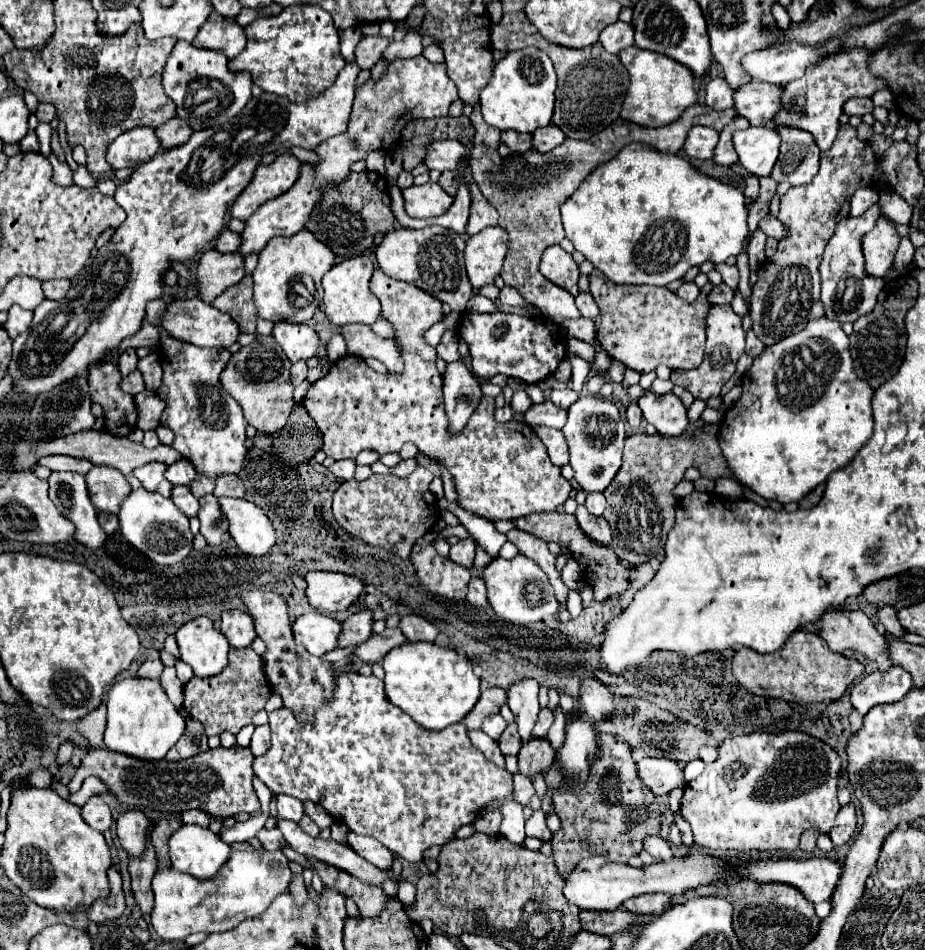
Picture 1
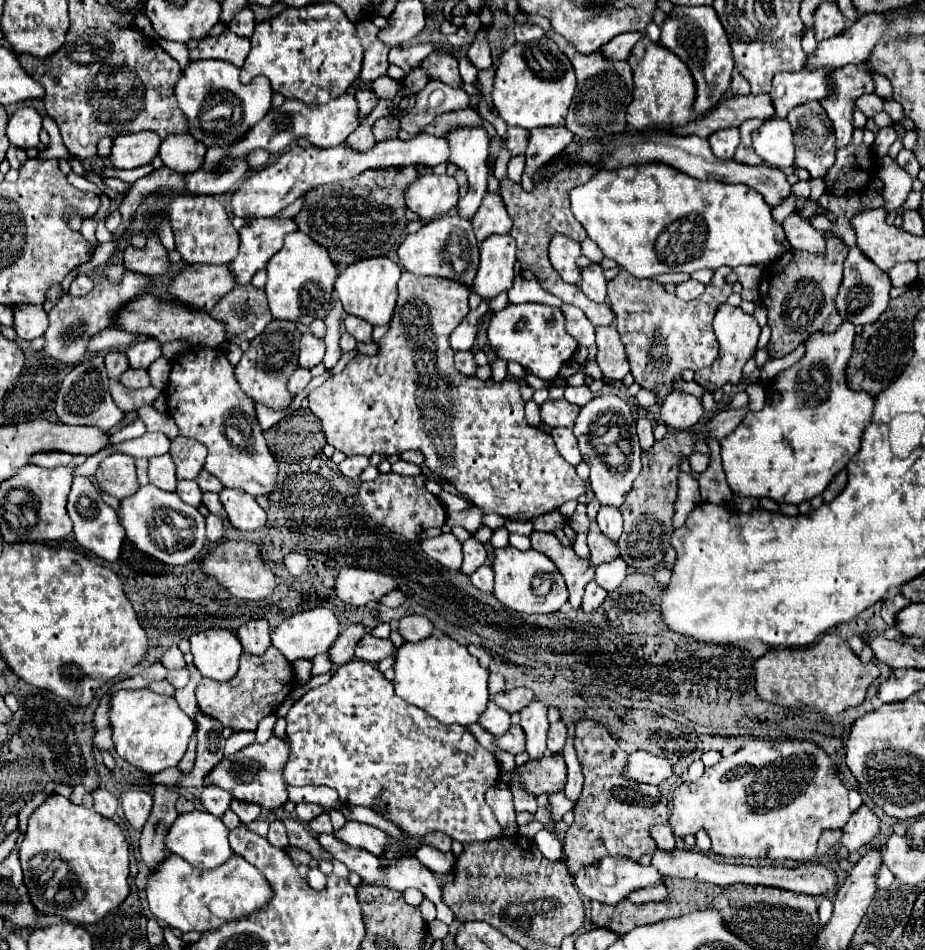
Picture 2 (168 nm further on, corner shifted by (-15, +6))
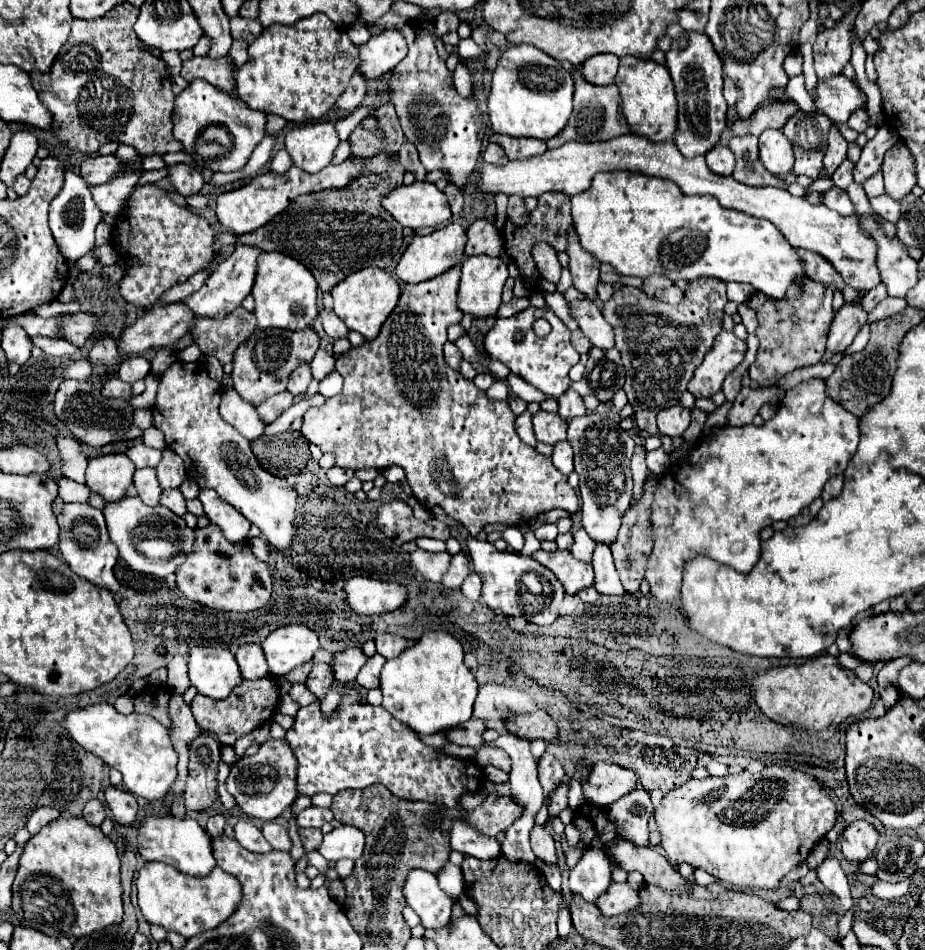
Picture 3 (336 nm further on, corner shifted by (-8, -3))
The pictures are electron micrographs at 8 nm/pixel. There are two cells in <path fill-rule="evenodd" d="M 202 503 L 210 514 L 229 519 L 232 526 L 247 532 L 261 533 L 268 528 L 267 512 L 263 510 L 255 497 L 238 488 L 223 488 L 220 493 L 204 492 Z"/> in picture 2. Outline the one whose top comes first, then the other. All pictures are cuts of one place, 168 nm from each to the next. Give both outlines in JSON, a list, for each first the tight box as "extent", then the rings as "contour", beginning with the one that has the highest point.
[{"extent":[219,488,268,533],"contour":[[[223,488],[219,493],[227,519],[234,528],[247,532],[261,533],[268,528],[267,512],[263,510],[255,497],[238,488]]]},{"extent":[202,492,227,520],"contour":[[[204,492],[202,503],[209,509],[210,514],[222,518],[222,520],[227,519],[226,510],[223,509],[223,504],[219,493],[214,492]]]}]

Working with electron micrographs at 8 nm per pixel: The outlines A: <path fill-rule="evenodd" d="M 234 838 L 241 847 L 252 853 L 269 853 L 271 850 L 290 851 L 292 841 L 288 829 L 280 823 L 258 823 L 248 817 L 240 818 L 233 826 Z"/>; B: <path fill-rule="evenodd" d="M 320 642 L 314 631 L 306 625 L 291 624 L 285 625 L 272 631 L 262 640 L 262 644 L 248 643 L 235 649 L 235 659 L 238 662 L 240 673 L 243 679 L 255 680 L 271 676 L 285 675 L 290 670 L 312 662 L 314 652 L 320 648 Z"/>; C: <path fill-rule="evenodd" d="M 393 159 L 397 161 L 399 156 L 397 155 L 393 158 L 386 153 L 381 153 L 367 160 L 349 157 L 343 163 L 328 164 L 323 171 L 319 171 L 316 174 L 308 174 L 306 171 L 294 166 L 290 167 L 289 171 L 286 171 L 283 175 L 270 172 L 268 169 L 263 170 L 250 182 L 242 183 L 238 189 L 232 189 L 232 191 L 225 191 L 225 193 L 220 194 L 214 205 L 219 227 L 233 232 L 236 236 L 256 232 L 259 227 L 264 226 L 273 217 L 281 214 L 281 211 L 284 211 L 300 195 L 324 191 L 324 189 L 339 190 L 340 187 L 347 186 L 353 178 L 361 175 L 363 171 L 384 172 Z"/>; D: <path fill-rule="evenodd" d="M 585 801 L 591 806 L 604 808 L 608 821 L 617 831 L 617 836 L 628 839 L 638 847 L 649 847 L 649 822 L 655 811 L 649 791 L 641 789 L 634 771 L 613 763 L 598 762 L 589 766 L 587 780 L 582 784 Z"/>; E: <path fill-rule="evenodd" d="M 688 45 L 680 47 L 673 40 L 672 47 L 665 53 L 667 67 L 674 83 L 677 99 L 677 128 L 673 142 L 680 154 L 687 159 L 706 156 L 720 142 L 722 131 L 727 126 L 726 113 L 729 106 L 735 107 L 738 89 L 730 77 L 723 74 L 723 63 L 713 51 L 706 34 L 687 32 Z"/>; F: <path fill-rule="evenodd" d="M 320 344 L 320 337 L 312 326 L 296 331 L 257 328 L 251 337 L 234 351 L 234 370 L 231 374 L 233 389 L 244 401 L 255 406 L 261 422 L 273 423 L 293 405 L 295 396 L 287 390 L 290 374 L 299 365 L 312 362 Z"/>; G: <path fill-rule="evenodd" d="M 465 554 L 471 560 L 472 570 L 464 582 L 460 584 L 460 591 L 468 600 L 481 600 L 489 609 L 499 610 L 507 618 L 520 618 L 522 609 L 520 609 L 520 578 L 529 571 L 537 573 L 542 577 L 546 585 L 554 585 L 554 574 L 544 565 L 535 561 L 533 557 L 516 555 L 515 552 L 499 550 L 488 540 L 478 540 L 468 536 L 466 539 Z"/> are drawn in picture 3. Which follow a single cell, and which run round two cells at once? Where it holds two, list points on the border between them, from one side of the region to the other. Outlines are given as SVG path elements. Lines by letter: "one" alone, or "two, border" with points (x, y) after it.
A: two, border (260, 823), (261, 834), (272, 849)
B: two, border (261, 644), (260, 649), (263, 652), (270, 673)
C: one
D: two, border (639, 787), (617, 798), (604, 808)
E: two, border (725, 76), (722, 79), (722, 96), (728, 106)
F: two, border (286, 390), (284, 389), (269, 396), (255, 406)
G: two, border (472, 570), (481, 582), (481, 599)

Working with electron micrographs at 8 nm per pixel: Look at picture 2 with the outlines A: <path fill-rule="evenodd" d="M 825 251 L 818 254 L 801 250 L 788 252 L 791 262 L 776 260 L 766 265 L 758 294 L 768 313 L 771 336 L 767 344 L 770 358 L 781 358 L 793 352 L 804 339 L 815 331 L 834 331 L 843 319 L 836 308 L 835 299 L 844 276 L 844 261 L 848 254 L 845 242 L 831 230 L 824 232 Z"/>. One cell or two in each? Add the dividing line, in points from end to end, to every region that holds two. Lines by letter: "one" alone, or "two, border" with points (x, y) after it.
A: one

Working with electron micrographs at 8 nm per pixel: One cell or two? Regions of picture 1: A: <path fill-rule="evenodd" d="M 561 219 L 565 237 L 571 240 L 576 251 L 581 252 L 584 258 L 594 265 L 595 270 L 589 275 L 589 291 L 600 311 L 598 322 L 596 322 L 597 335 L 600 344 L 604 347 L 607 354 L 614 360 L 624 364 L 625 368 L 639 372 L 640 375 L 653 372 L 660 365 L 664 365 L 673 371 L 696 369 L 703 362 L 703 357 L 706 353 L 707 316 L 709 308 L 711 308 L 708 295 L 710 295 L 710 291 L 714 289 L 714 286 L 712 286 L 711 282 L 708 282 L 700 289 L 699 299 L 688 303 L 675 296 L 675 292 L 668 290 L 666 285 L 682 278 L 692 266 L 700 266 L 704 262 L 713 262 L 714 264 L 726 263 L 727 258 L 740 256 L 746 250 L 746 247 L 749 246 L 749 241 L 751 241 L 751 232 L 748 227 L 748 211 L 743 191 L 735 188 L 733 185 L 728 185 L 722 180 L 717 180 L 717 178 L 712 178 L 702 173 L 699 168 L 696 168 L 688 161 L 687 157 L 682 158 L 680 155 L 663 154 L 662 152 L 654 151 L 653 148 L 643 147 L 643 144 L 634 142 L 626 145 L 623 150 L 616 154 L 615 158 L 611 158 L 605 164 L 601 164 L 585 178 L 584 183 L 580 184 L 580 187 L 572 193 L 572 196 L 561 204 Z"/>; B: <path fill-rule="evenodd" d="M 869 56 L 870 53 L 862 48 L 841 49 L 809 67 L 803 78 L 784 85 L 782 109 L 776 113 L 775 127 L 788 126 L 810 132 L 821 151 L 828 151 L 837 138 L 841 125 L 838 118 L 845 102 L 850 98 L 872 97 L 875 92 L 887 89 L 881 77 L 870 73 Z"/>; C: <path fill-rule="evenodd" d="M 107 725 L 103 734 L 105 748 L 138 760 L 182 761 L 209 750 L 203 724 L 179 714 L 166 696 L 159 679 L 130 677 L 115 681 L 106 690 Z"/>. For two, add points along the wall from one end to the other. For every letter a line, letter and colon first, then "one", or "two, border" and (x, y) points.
A: two, border (595, 269), (600, 269), (615, 283), (653, 284), (665, 287)
B: one
C: two, border (185, 719), (183, 733), (165, 754), (165, 758)

